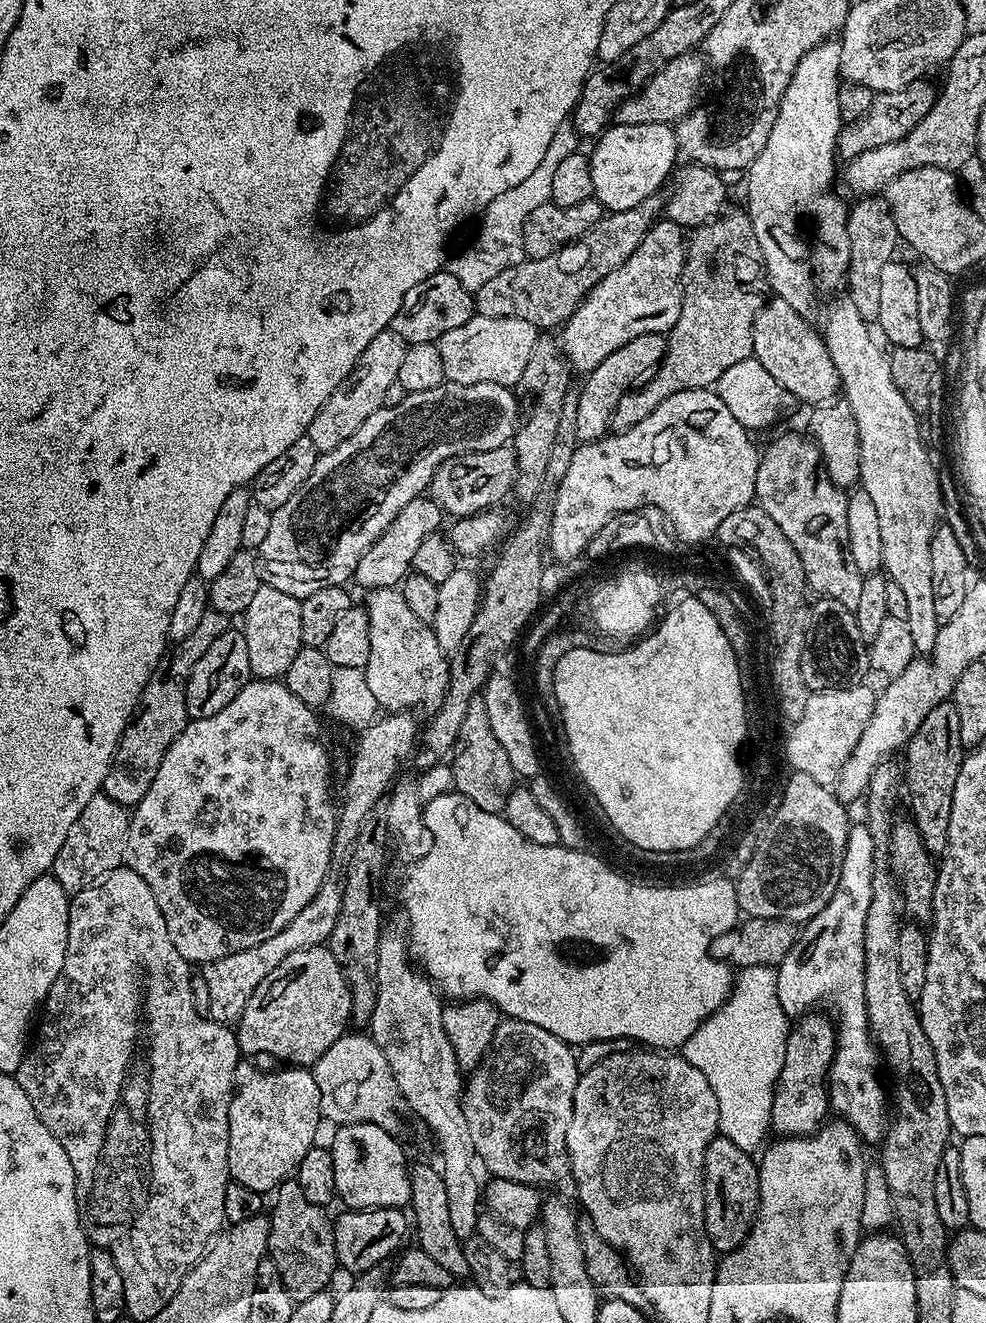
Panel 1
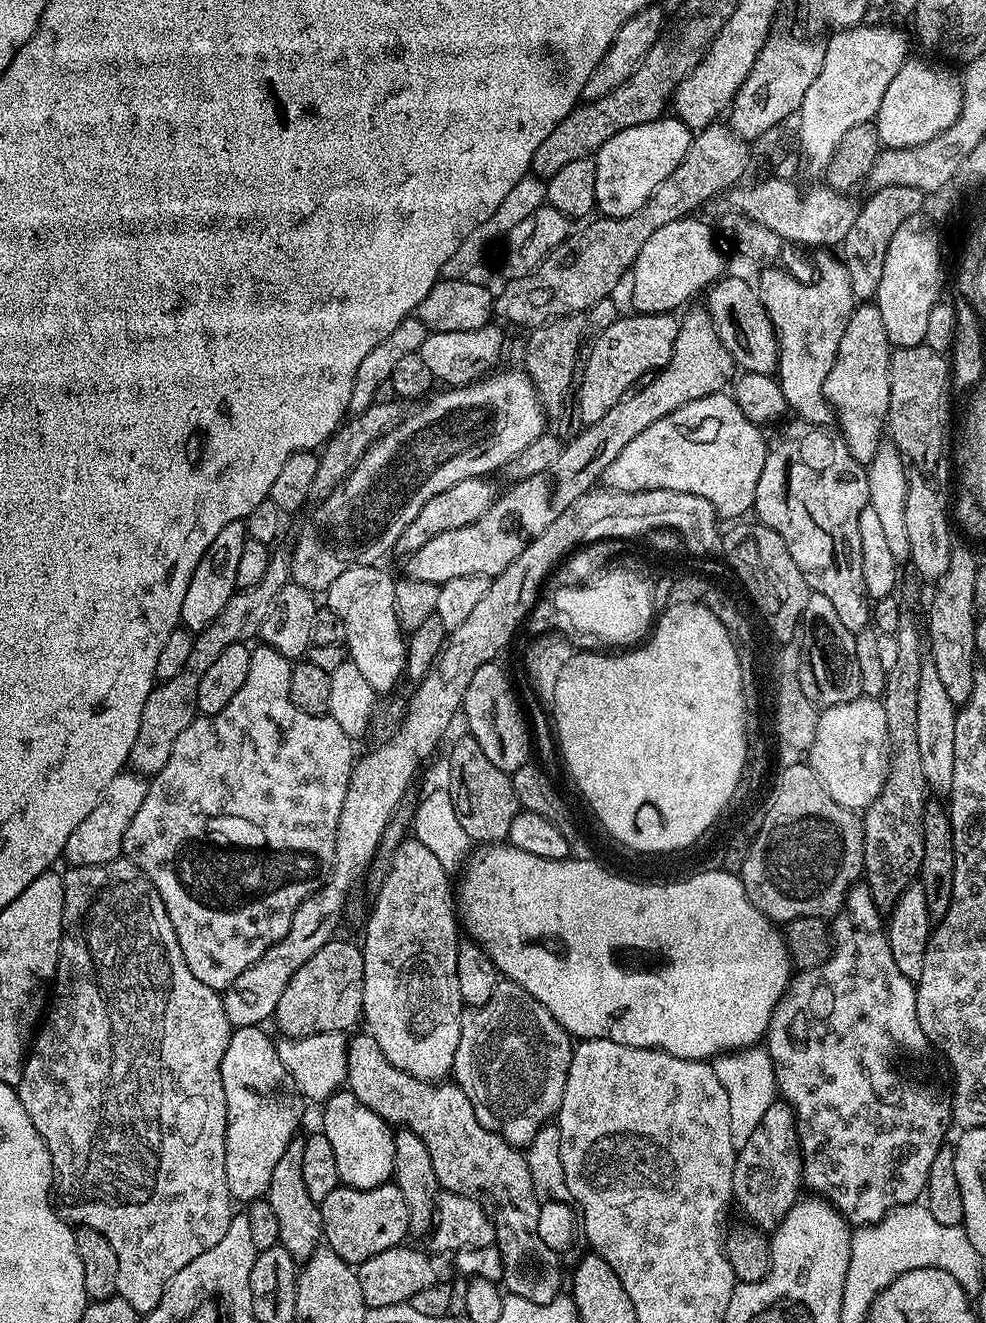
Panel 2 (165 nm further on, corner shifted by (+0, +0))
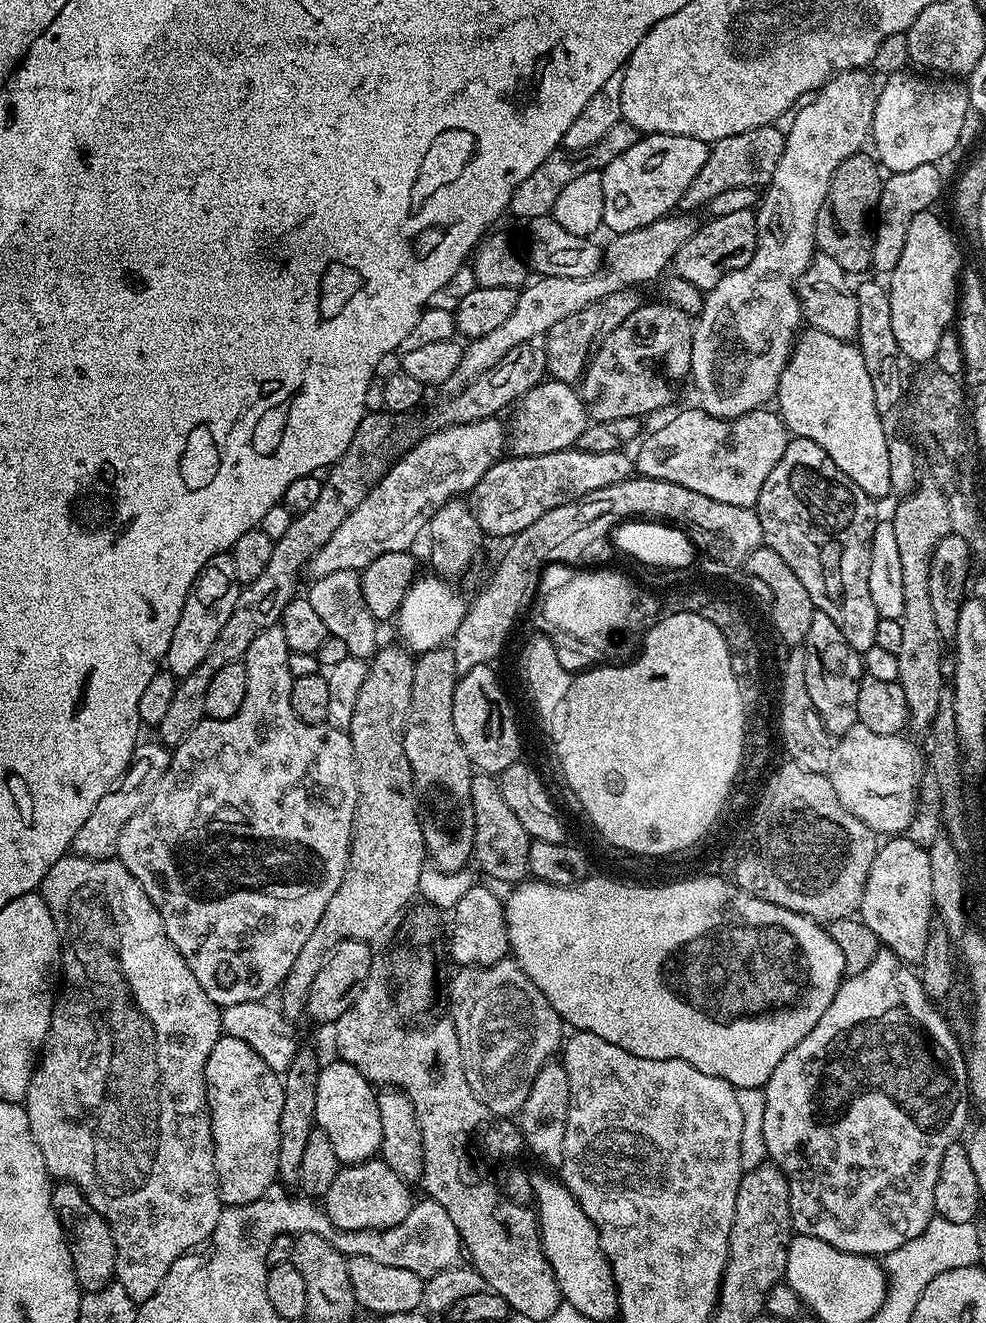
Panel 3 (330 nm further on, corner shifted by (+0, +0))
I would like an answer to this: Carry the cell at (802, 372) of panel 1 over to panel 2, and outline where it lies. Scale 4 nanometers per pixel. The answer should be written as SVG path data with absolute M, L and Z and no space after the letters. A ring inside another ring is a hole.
M727 276L717 280L707 293L706 311L712 317L712 325L733 361L739 367L741 364L745 373L772 376L776 370L780 347L768 311L760 301L760 293L753 285L751 288L742 277Z

